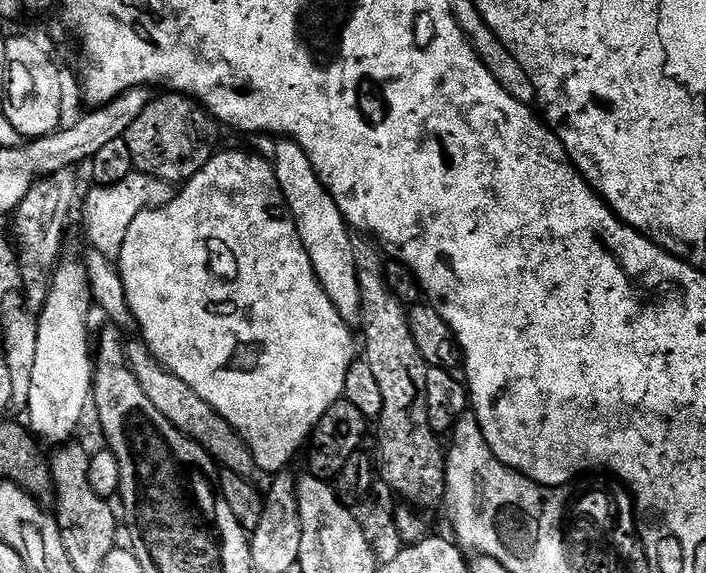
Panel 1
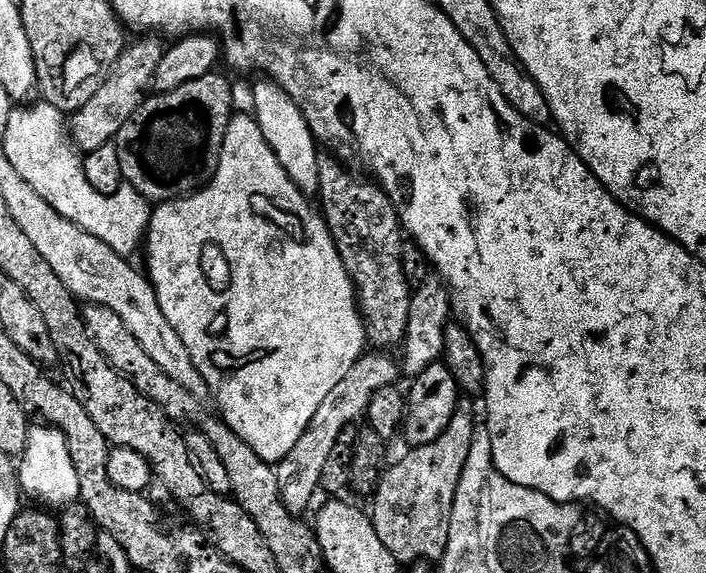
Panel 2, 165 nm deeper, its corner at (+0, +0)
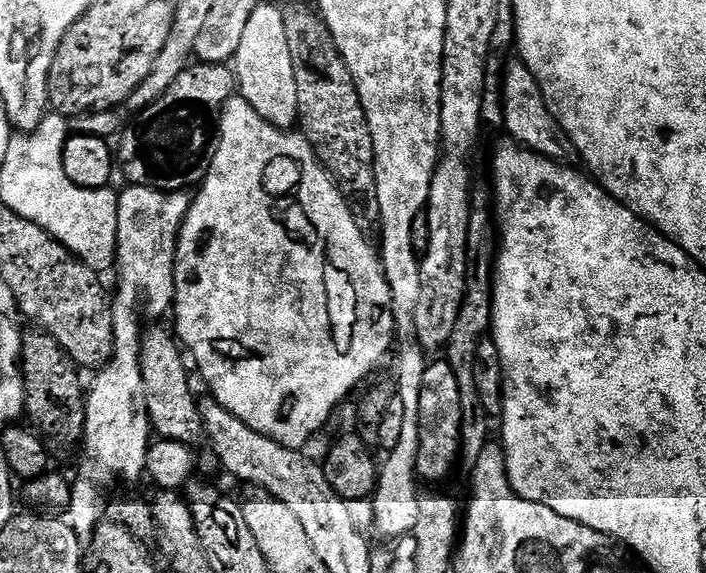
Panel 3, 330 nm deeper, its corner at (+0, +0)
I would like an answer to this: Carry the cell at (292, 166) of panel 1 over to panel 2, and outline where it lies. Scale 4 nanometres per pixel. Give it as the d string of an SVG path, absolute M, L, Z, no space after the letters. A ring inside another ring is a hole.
M263 82L252 92L252 108L254 119L262 130L262 138L274 150L278 162L282 162L282 170L290 174L294 186L305 196L312 198L320 191L318 186L318 141L316 135L310 130L302 110L290 99L284 95L279 88L271 83Z

